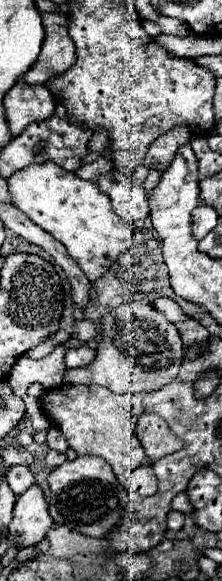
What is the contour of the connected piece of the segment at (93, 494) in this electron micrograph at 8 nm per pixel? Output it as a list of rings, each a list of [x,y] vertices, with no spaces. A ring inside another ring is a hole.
[[[77,457],[75,461],[65,461],[49,473],[51,501],[49,513],[57,525],[67,525],[87,537],[103,537],[113,525],[121,521],[121,511],[129,505],[129,495],[113,475],[111,465],[101,457]]]

